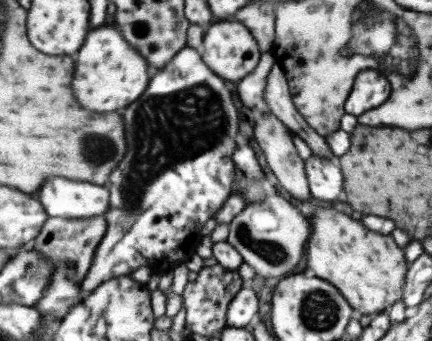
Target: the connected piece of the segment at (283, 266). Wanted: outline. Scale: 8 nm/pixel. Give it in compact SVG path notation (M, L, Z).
M275 193L266 196L263 203L248 205L230 222L228 241L243 255L244 262L255 268L256 274L269 278L287 274L299 262L307 236L307 218Z

